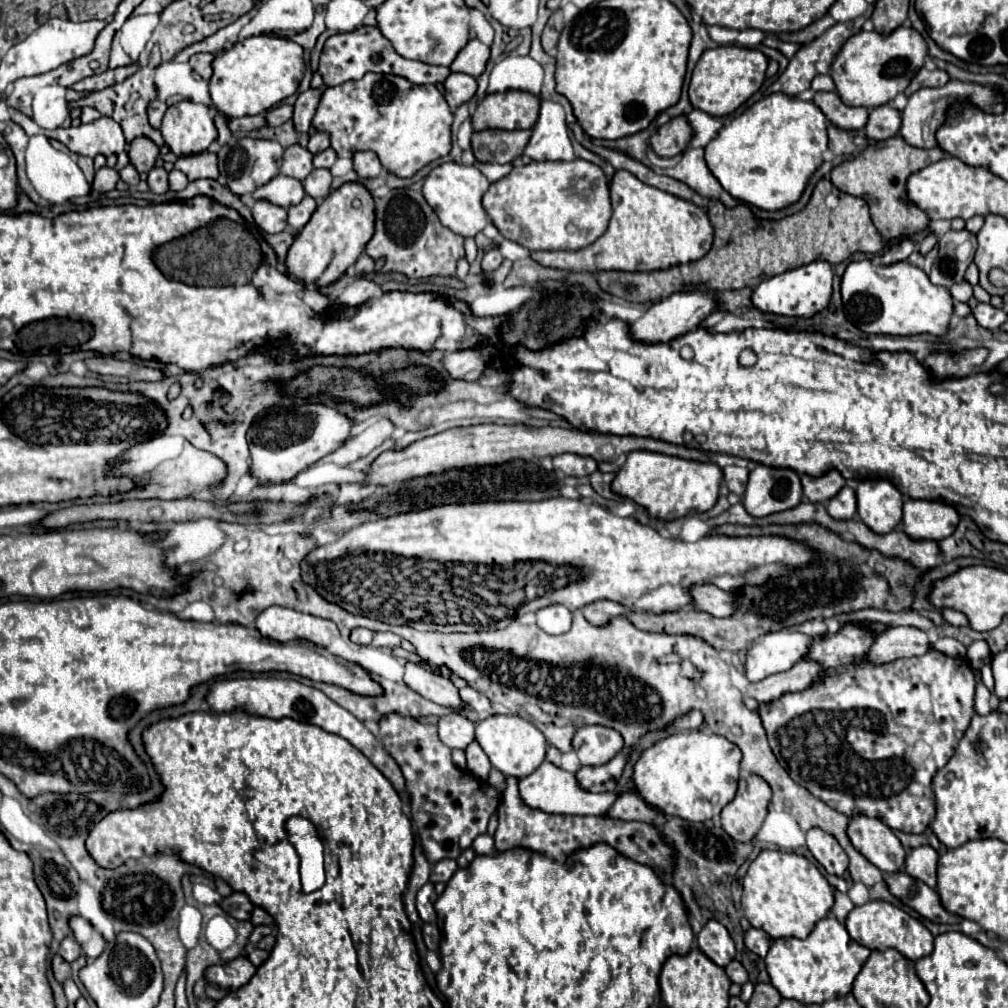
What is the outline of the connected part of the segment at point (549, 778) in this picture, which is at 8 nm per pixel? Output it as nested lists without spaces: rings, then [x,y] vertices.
[[[543,761],[537,771],[529,777],[519,779],[519,797],[527,807],[545,811],[545,813],[559,813],[559,815],[607,815],[609,807],[615,803],[617,793],[589,793],[577,785],[573,773],[565,769],[557,769],[555,765]]]

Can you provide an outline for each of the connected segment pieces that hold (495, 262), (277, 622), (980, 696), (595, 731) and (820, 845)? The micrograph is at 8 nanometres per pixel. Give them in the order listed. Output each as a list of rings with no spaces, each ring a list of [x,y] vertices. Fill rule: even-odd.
[[[493,247],[493,249],[485,251],[485,257],[483,257],[483,261],[481,261],[481,267],[483,267],[485,273],[491,273],[491,271],[495,271],[495,269],[501,265],[501,261],[503,261],[503,257],[501,257],[499,249]]]
[[[269,607],[255,621],[263,637],[275,641],[293,641],[307,639],[315,645],[329,647],[333,639],[339,637],[339,629],[333,621],[299,613],[289,607]]]
[[[975,671],[977,677],[977,691],[975,691],[975,711],[979,715],[989,715],[993,711],[991,707],[991,691],[981,683],[981,675],[979,671]]]
[[[585,725],[575,733],[571,745],[581,765],[597,767],[611,761],[623,749],[623,739],[615,729],[603,725]]]
[[[809,829],[807,831],[807,847],[811,855],[825,867],[831,875],[843,875],[849,867],[849,857],[837,839],[823,829]]]

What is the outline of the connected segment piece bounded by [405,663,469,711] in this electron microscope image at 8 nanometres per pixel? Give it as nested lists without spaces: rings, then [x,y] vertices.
[[[407,663],[407,667],[405,667],[405,683],[413,691],[417,691],[419,695],[423,695],[425,699],[429,699],[429,701],[433,701],[437,705],[449,707],[453,711],[461,711],[461,709],[469,707],[459,697],[457,687],[449,679],[445,679],[441,675],[435,675],[431,671],[425,671],[415,663]]]

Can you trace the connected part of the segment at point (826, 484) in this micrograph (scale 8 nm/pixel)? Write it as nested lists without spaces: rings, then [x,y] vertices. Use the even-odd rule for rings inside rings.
[[[829,471],[823,477],[811,477],[811,475],[801,475],[801,485],[803,485],[803,495],[811,503],[825,503],[845,487],[845,479],[837,471]]]

